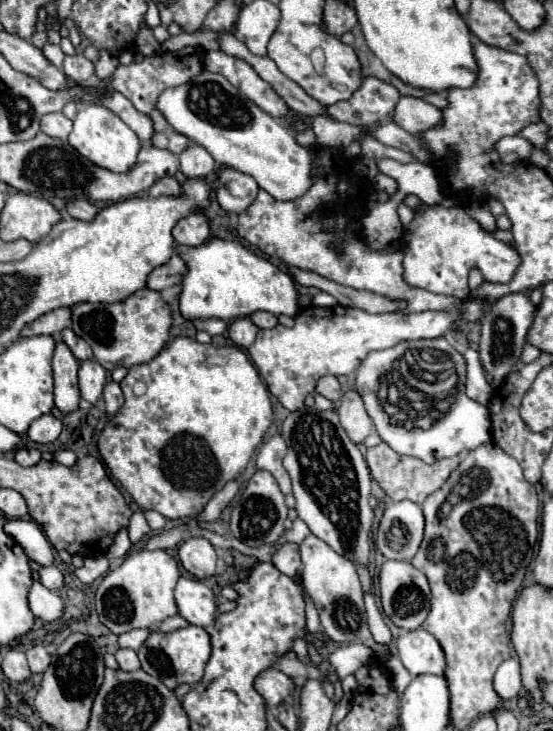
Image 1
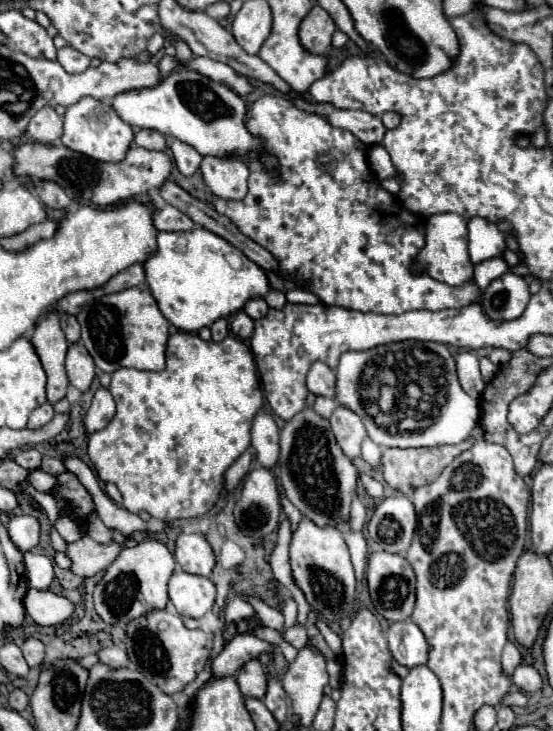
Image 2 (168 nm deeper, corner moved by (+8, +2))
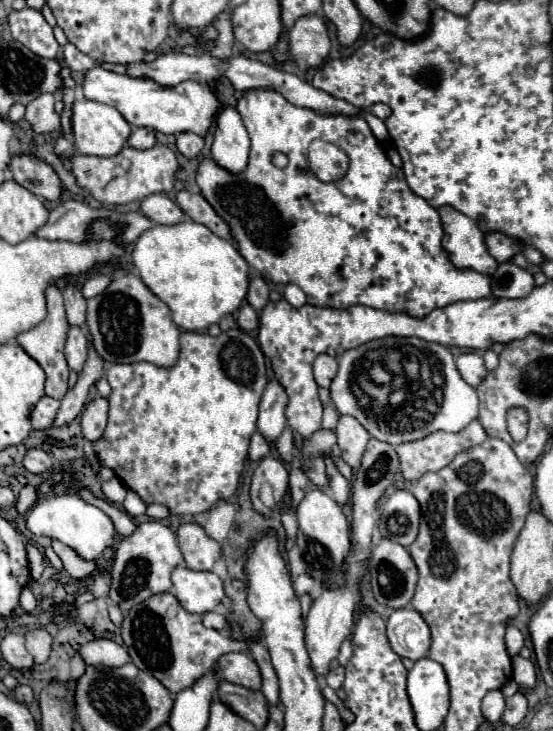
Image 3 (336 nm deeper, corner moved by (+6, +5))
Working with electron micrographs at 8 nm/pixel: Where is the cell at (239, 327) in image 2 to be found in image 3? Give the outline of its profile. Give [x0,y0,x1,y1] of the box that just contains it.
[238,303,258,331]

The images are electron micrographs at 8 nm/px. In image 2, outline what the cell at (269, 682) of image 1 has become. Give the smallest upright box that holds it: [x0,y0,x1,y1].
[236,660,268,698]

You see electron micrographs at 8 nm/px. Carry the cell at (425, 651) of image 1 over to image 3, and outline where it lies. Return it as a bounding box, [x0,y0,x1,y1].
[386,609,430,661]

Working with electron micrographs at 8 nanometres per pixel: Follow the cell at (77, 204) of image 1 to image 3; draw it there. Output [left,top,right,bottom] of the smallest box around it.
[8,153,62,201]

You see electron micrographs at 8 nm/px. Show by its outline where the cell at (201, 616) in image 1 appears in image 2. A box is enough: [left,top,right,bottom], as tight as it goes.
[168,568,216,618]

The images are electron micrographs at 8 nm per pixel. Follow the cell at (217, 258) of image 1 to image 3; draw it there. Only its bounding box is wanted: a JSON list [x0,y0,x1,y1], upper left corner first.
[132,221,250,331]

